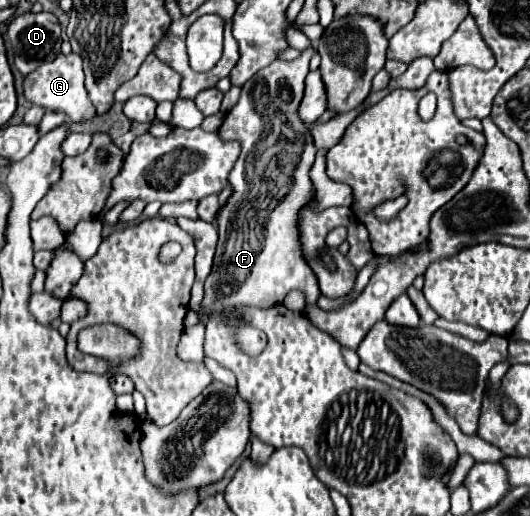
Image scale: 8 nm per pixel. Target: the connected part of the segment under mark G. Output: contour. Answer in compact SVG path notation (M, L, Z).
M77 53L59 55L51 63L45 63L41 67L37 67L33 73L29 73L25 77L25 81L23 81L25 99L35 103L35 105L41 105L45 109L51 109L51 111L63 111L73 123L93 119L95 109L89 101L83 79L85 79L83 77L83 59Z

